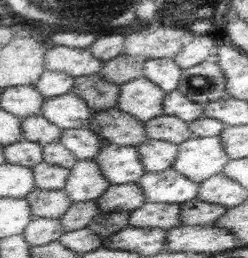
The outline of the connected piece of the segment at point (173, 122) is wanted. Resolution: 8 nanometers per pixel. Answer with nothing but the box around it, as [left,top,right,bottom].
[145,113,193,145]

